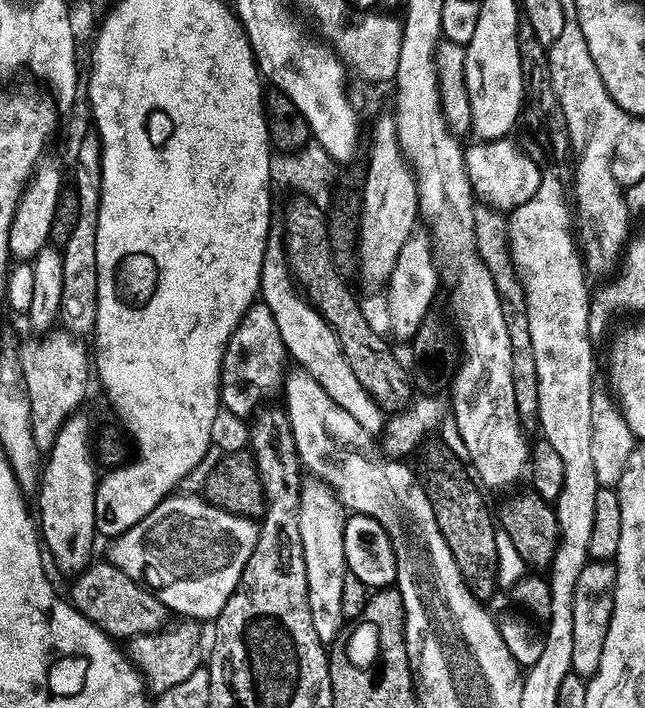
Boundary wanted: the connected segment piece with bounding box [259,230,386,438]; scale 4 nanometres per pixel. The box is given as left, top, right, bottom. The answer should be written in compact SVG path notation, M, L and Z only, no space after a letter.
M276 230L269 231L260 275L259 299L266 306L270 306L270 314L274 314L274 322L278 322L278 334L282 334L285 350L293 361L296 360L299 367L306 369L316 379L318 386L322 386L322 390L326 390L330 398L334 398L334 402L338 402L338 406L346 410L346 414L355 418L362 430L366 430L374 438L379 437L386 423L384 409L372 401L362 382L358 382L354 370L350 370L350 362L346 362L346 354L342 354L336 331L297 288L292 272L288 269L288 256L284 252L281 233Z

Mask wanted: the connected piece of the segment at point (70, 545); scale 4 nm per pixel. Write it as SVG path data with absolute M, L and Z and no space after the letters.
M80 415L69 416L58 430L56 441L43 461L38 481L40 538L51 563L53 560L57 570L65 572L68 578L75 577L77 572L83 572L88 567L93 559L92 543L98 540L94 518L94 498L98 483L97 465L94 463L94 428L92 432L91 422Z

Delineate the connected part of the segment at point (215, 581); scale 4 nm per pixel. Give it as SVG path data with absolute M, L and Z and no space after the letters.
M203 495L168 496L142 522L122 534L111 537L107 563L113 564L126 578L134 578L153 592L169 613L197 622L215 621L222 606L234 594L242 570L260 537L255 519L227 512L214 506Z

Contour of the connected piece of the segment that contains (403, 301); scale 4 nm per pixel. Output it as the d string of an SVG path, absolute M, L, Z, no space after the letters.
M417 230L398 250L394 270L388 275L388 328L404 342L411 341L421 324L425 323L428 311L432 308L432 299L436 296L436 287L442 281L442 272L438 267L438 256L434 251L434 241L427 231Z

